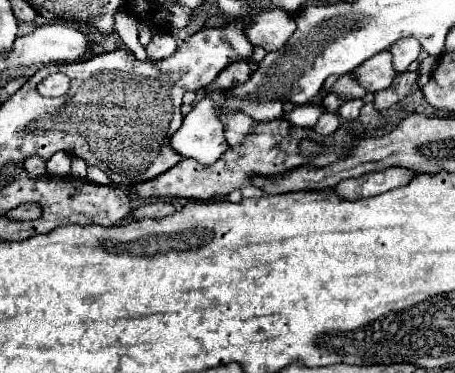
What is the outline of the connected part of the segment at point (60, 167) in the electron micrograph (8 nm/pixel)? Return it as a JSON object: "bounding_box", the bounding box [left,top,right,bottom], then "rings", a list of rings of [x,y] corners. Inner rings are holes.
{"bounding_box":[47,153,71,177],"rings":[[[57,153],[55,157],[51,157],[51,161],[47,161],[47,173],[53,177],[67,177],[69,165],[71,165],[71,157],[67,153]]]}

